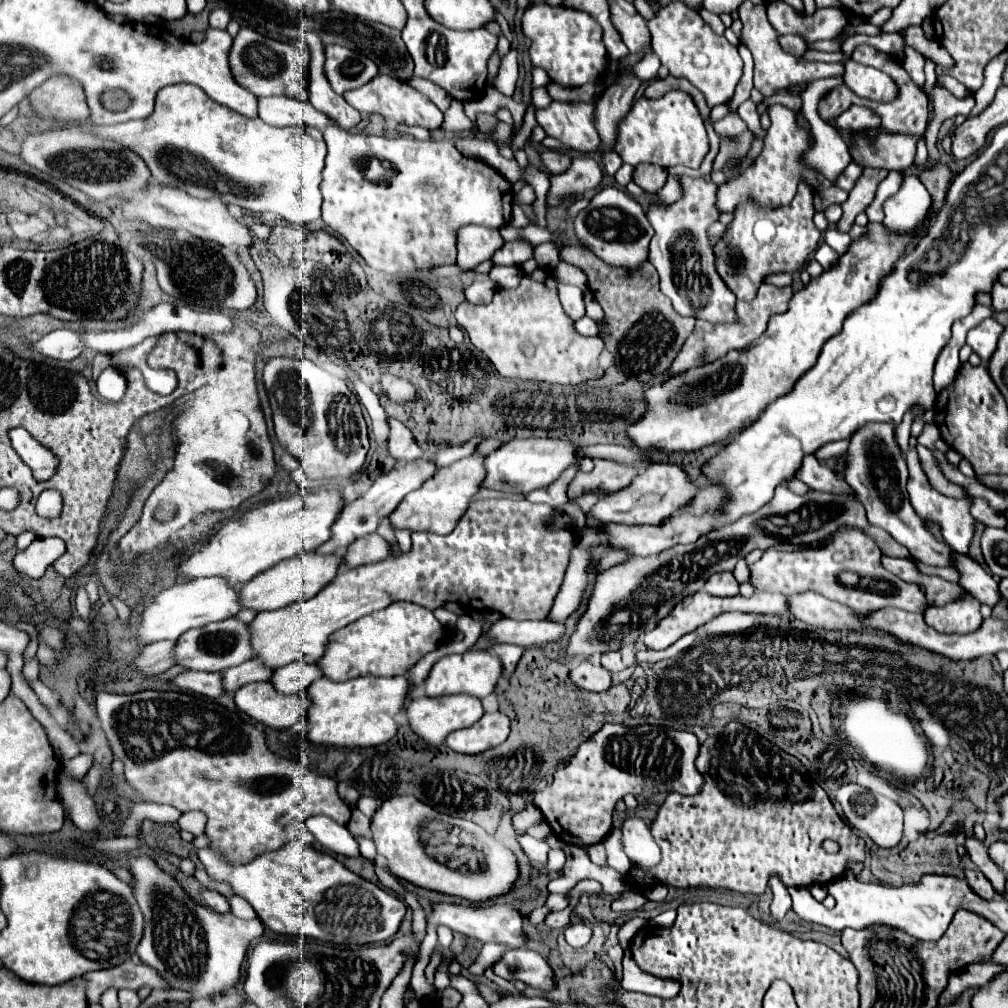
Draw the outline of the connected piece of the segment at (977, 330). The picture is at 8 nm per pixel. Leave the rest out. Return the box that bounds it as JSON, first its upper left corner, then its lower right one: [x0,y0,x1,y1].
[966,318,1004,364]

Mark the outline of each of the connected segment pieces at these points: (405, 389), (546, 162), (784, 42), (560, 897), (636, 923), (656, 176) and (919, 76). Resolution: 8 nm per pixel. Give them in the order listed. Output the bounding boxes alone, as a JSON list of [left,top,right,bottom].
[[382,374,414,402],[540,150,572,174],[778,36,806,56],[546,894,570,910],[617,918,646,950],[632,164,668,192],[903,46,925,88]]

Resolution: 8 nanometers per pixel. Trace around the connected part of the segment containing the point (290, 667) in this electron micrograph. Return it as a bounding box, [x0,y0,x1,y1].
[270,662,320,694]

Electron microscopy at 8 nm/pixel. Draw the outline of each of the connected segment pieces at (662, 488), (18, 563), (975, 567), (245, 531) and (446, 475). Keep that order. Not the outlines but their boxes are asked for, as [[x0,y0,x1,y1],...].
[[592,464,696,524],[14,538,64,578],[952,552,1000,606],[174,490,344,586],[388,454,484,534]]

